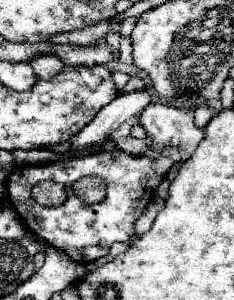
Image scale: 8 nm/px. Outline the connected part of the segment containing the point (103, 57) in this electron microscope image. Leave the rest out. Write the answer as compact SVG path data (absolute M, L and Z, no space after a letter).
M99 41L93 47L81 47L81 45L55 45L55 55L63 59L65 65L103 65L109 61L115 61L117 57L111 53L109 45L105 41Z

